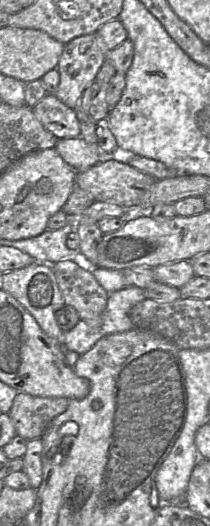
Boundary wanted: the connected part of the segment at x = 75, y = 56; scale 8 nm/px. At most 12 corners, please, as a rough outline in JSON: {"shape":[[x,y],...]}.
{"shape":[[96,33],[66,43],[54,95],[78,107],[108,52]]}

